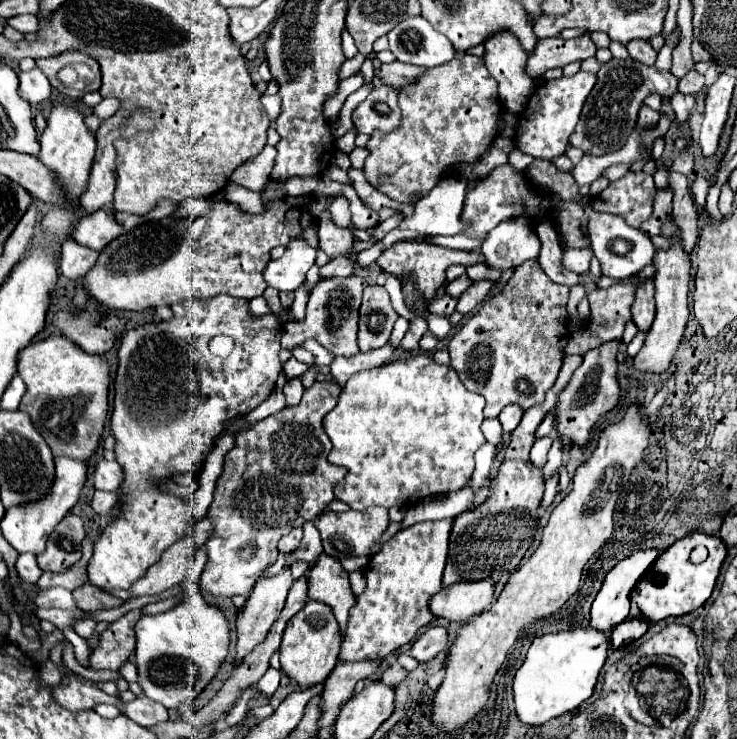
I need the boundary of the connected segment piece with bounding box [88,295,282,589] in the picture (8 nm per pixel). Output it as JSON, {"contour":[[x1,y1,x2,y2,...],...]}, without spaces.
{"contour":[[218,295,214,299,196,299,196,301,182,301,182,303,174,303,172,305,172,313,174,317,168,321,158,321,158,323,146,323,146,325,138,325,136,329,130,329,124,333,122,341,120,341,120,349,118,349,118,371,114,377,114,411,112,411,112,419,110,419,110,429,114,433,116,439,116,461,122,465,124,469,124,485,120,489,122,493,122,509,120,515,102,531,102,535,98,537,98,541,94,543,94,555,88,563,88,579,92,585,102,587,102,589,130,589,130,585,134,581,138,581,148,567,152,567,162,553,176,541,180,541,180,537,184,535,184,523,188,519,188,501,182,497,172,497,166,493,160,493,156,489,154,483,158,483,160,479,172,477,176,473,198,473,200,463,204,461,206,453,210,451,214,439,218,437,218,433,222,431,224,421,242,415,242,413,250,413,252,409,256,409,272,391,274,391,274,383,278,373,282,371,282,363,278,359,278,351,280,351,280,337,282,337,282,323,278,321,276,315,266,315,266,317,248,317,248,303,244,299,236,299,236,297,228,297,228,295]]}

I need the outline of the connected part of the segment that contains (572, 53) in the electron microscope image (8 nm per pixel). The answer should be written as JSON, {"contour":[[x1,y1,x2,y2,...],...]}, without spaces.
{"contour":[[584,33,582,37,574,37,570,41,564,41,562,37,540,39,536,43,536,49,532,51,532,57,528,57,526,61,526,73,528,77,536,79,552,67,564,67,572,61,594,57,594,53,596,47,588,33]]}

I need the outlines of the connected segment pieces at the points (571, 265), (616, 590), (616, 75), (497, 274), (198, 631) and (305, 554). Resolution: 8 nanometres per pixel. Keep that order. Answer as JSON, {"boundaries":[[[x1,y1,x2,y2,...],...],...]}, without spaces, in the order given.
{"boundaries":[[[584,247,584,249,564,249,564,257,562,257,562,265,574,273,586,273,590,267,594,253,592,247]],[[648,549,648,551,638,551,630,557,626,557,624,561,620,561,604,579,602,589,598,591,592,609,590,609,590,627,596,631,610,631,612,627,616,627,618,623,622,623,628,613,630,613,630,591,632,587,650,571,654,559,658,557,658,551]],[[610,59,598,71,598,81,584,103,576,131,570,137,570,145,580,147,586,155,606,155,620,149,636,125,636,117,646,95,658,93,660,97,672,97,678,91,676,87,678,79,672,73,646,67,634,59]],[[483,262,468,266,466,269,466,274,470,277,470,279,472,279,473,282,484,278,495,282,501,277,502,272,488,268]],[[200,547,182,583,182,603,166,613,140,617,136,623,138,685,146,697,162,703,166,709,176,709,180,703,194,699,216,675,220,663,228,655,228,621,218,607,208,605,200,595,198,582,204,565,206,551]],[[316,521,304,523,302,543,300,543,300,547,292,553,288,565,292,565,296,559,304,559,304,561,314,563,316,557,320,557,320,553,322,553,322,541,320,541,320,533,318,533,318,529,316,529,314,523,316,523]]]}

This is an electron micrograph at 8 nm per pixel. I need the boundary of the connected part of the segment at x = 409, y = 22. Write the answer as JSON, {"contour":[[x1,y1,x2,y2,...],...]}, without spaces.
{"contour":[[408,17,388,33,390,51,398,61,420,65,420,67,438,67,454,59,454,45,422,17]]}

